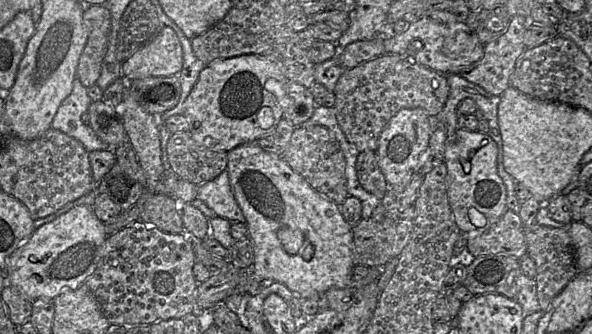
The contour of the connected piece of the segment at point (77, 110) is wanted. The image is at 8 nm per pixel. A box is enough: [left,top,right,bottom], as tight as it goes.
[51,75,108,152]

